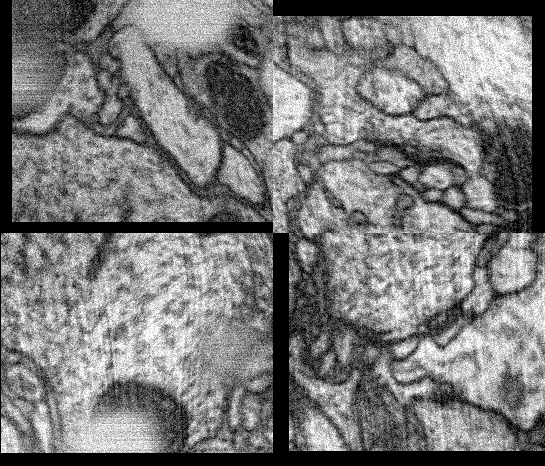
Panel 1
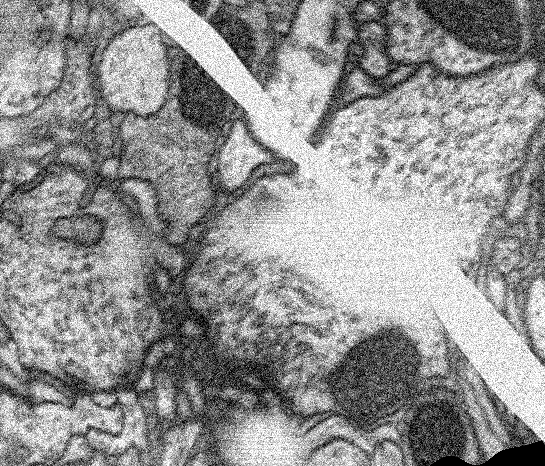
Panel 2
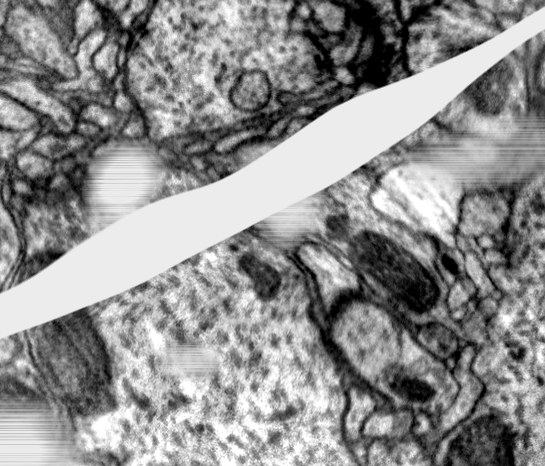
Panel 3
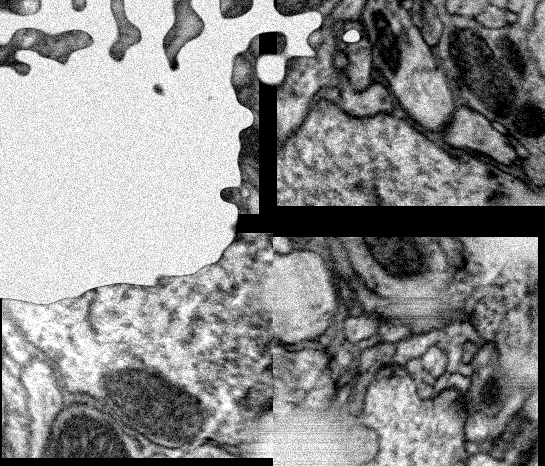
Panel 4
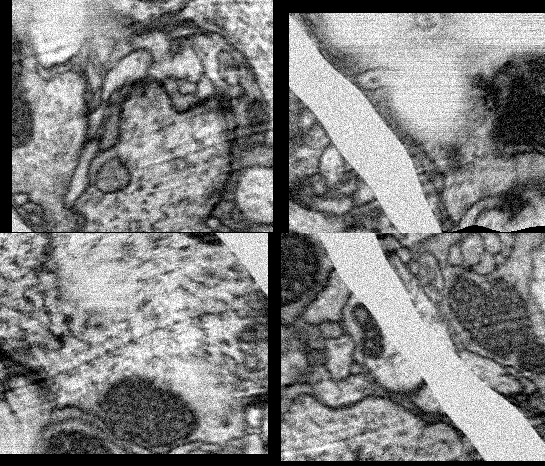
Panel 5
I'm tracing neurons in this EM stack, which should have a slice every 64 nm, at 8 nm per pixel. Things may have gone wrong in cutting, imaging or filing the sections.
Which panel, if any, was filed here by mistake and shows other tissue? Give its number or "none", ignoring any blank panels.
none

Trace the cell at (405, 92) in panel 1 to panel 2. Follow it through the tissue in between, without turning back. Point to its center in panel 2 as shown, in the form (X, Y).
(36, 66)

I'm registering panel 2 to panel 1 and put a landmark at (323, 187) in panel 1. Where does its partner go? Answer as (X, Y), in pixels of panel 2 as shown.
(92, 186)

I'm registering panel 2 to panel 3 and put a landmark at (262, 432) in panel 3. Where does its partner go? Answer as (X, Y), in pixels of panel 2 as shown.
(404, 165)

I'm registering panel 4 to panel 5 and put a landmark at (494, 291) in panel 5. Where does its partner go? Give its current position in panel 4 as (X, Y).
(497, 42)

